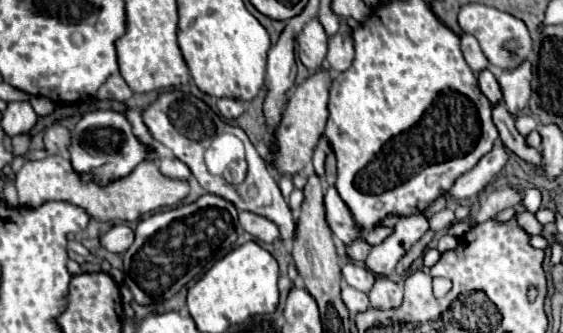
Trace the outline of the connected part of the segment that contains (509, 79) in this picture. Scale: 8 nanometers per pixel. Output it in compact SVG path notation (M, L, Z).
M523 61L515 69L505 69L499 75L499 85L503 91L503 103L507 105L509 113L517 117L531 95L531 63Z

